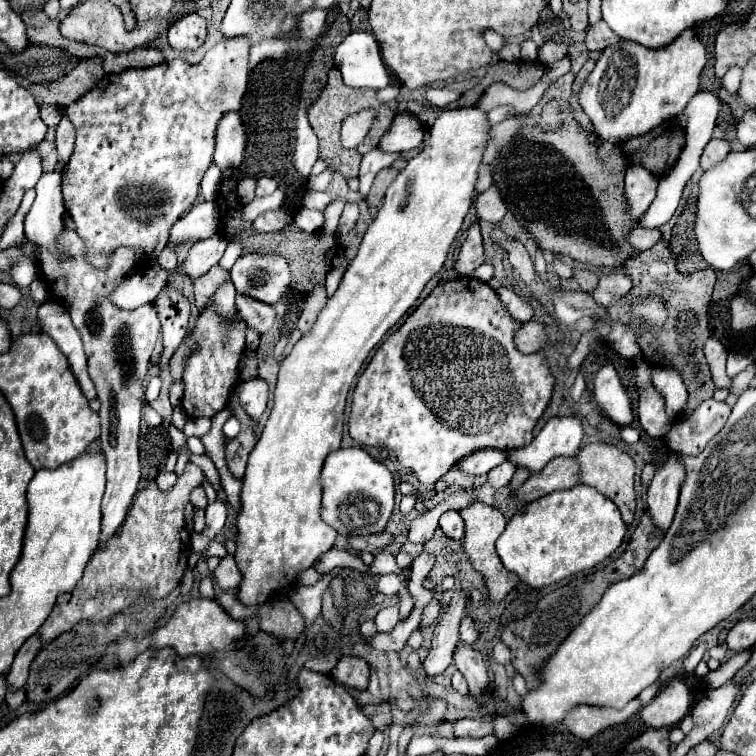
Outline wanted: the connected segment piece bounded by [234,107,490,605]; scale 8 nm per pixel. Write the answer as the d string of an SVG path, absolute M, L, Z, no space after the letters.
M478 107L444 111L434 121L432 129L428 129L424 135L426 149L422 151L422 155L416 155L406 163L406 167L398 173L396 181L386 191L384 205L364 233L358 255L344 271L338 289L328 299L326 307L320 311L314 327L294 345L292 353L280 363L274 405L258 443L248 457L246 475L242 479L242 509L236 519L234 559L244 575L242 585L238 589L238 599L244 605L260 605L268 601L274 591L288 589L296 581L298 571L312 567L312 563L322 553L332 549L336 531L320 517L320 471L326 455L340 449L344 407L350 385L370 351L378 345L386 331L396 325L396 321L414 305L426 283L442 269L448 255L448 247L452 245L468 209L472 207L474 183L478 177L478 167L488 141L488 133L490 125L486 113Z

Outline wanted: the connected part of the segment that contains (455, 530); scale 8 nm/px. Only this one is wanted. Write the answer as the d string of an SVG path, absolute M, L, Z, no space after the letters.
M454 509L442 513L442 517L440 517L440 527L442 527L442 531L444 531L450 539L462 539L462 537L464 537L464 521L462 521L460 513L454 511Z

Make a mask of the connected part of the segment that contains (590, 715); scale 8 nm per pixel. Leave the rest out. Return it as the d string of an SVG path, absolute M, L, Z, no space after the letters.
M632 699L624 709L576 707L574 711L570 711L566 715L562 725L566 725L570 729L570 733L574 733L576 737L590 739L590 737L594 737L598 731L602 731L606 727L620 725L620 723L628 721L640 707L642 707L642 703L638 699Z

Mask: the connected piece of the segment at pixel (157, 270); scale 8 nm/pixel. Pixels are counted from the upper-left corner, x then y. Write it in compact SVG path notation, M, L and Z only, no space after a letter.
M150 261L132 279L126 279L110 295L112 303L120 309L134 309L144 303L152 303L164 283L176 273L176 269L162 269L158 261Z

